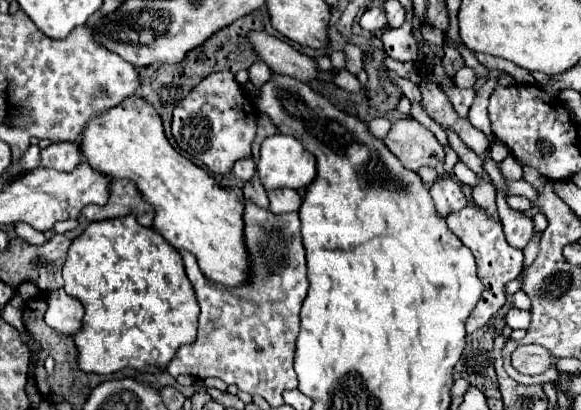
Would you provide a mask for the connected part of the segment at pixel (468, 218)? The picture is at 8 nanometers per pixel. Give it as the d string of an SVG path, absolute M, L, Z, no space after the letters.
M467 204L461 212L449 216L447 228L473 252L475 262L477 262L477 276L479 276L481 284L485 286L481 300L477 302L475 310L471 312L471 316L467 320L467 332L471 334L477 328L485 326L489 322L489 318L493 314L497 314L497 310L505 304L505 286L507 286L507 282L511 282L513 278L519 276L519 272L523 268L523 252L517 252L517 248L509 248L509 244L505 244L505 234L501 232L501 224L491 220L485 214L485 210L479 206Z

